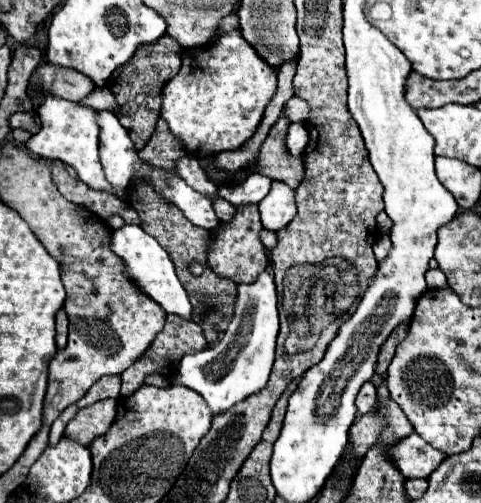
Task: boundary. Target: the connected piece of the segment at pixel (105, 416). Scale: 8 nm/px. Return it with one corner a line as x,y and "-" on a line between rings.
98,400
86,408
80,408
78,414
68,422
64,436
78,440
80,444
90,446
94,438
102,436
116,418
116,400

